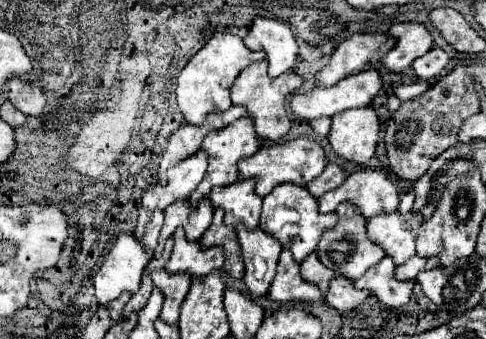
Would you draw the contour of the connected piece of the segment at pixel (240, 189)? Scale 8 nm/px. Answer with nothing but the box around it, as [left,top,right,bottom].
[211,178,261,226]

